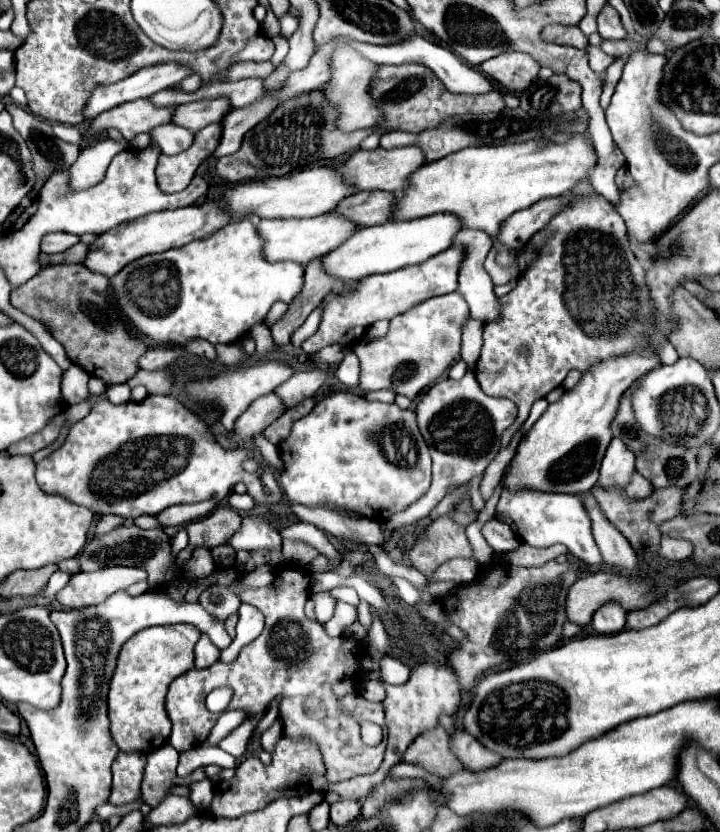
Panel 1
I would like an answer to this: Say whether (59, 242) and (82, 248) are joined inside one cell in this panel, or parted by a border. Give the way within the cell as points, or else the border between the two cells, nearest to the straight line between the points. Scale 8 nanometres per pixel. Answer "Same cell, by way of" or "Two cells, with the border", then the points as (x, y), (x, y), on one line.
Two cells, with the border (47, 258), (49, 258), (51, 255), (65, 252), (68, 248), (73, 248), (76, 244), (78, 244), (78, 242), (81, 242)

